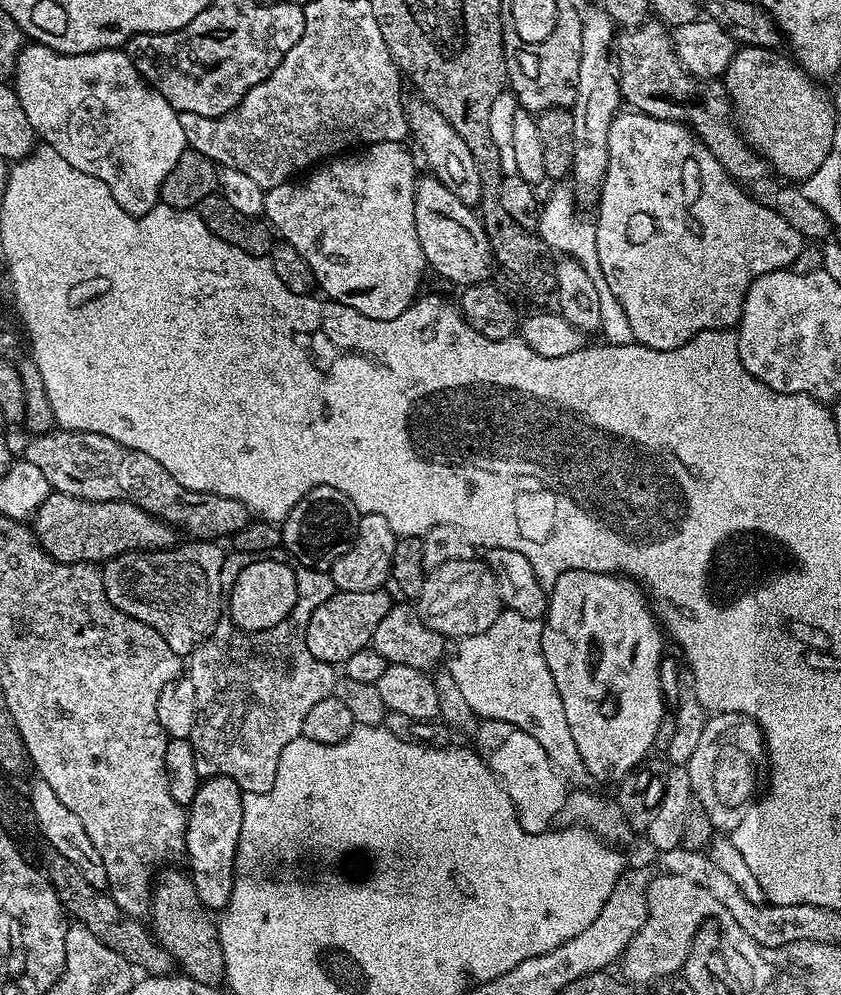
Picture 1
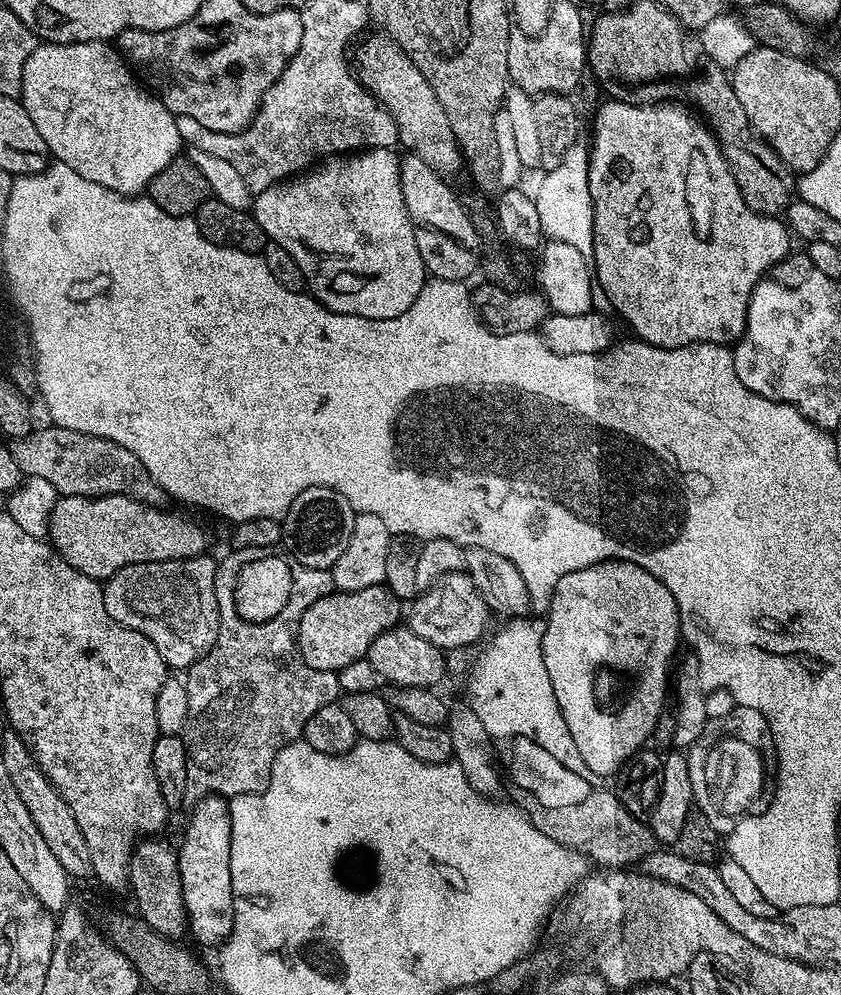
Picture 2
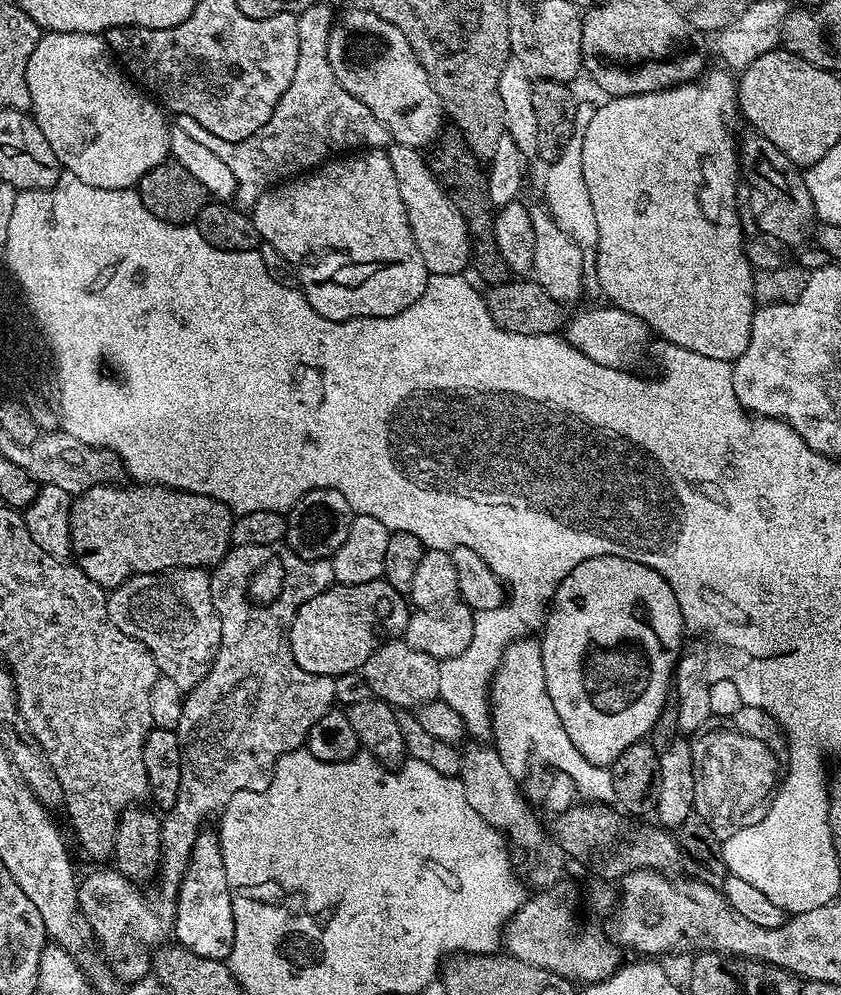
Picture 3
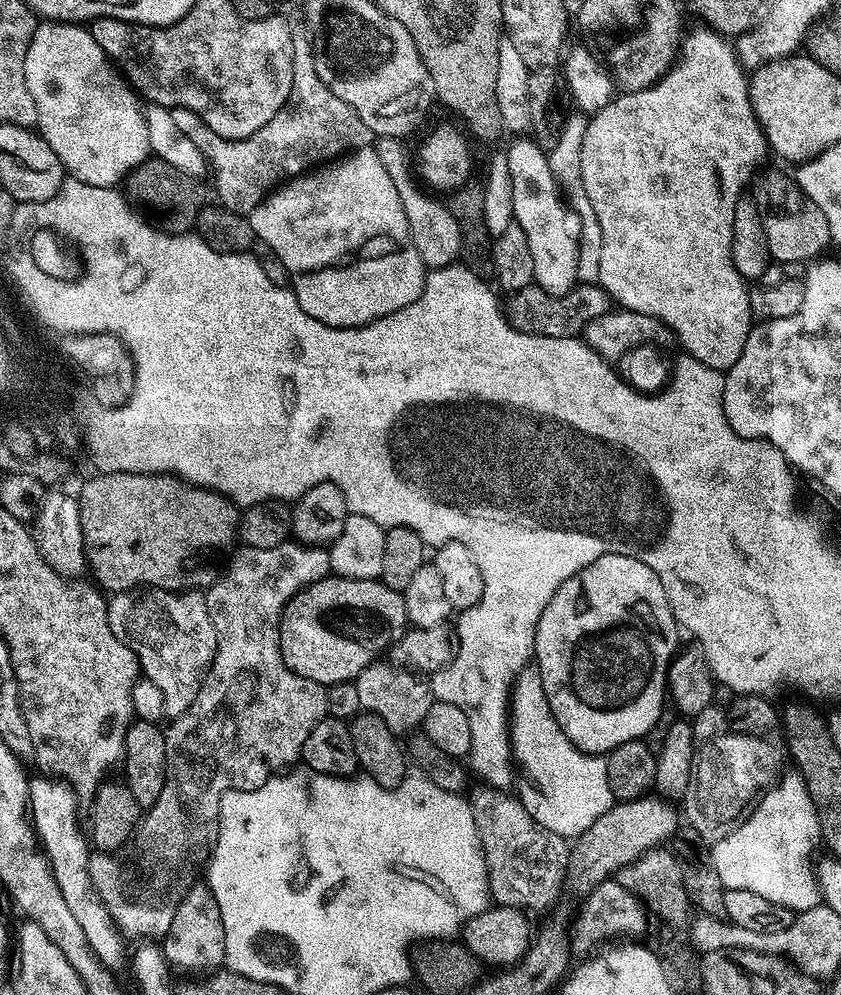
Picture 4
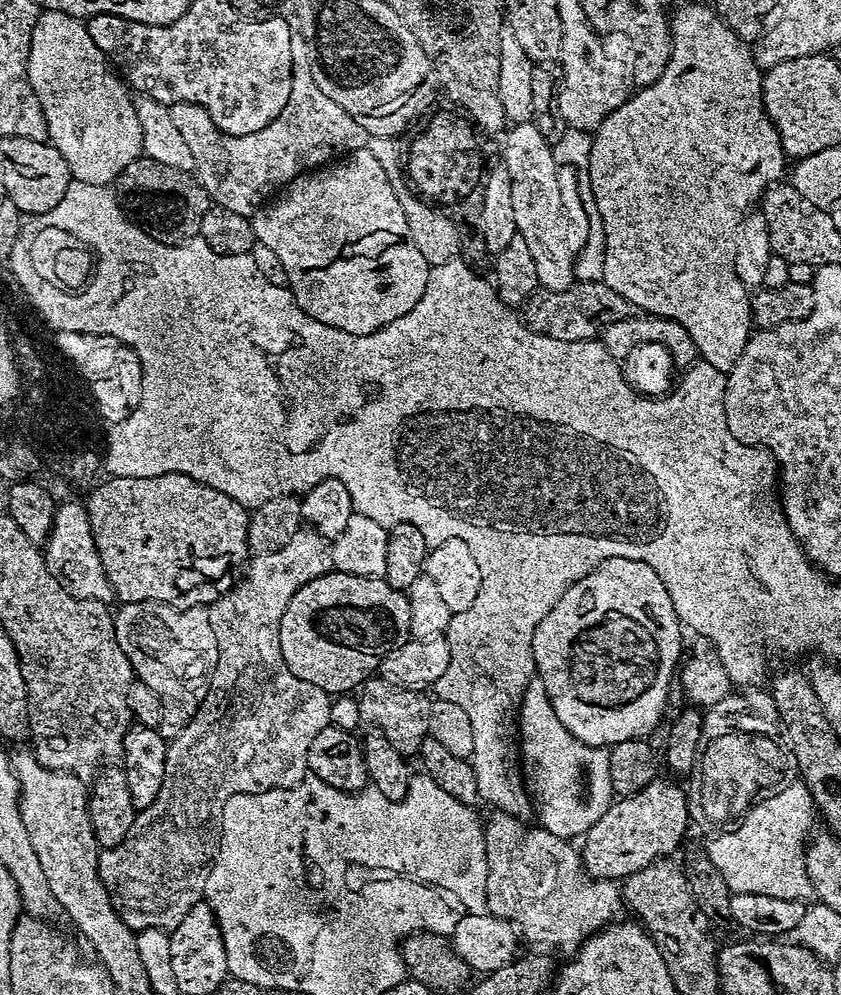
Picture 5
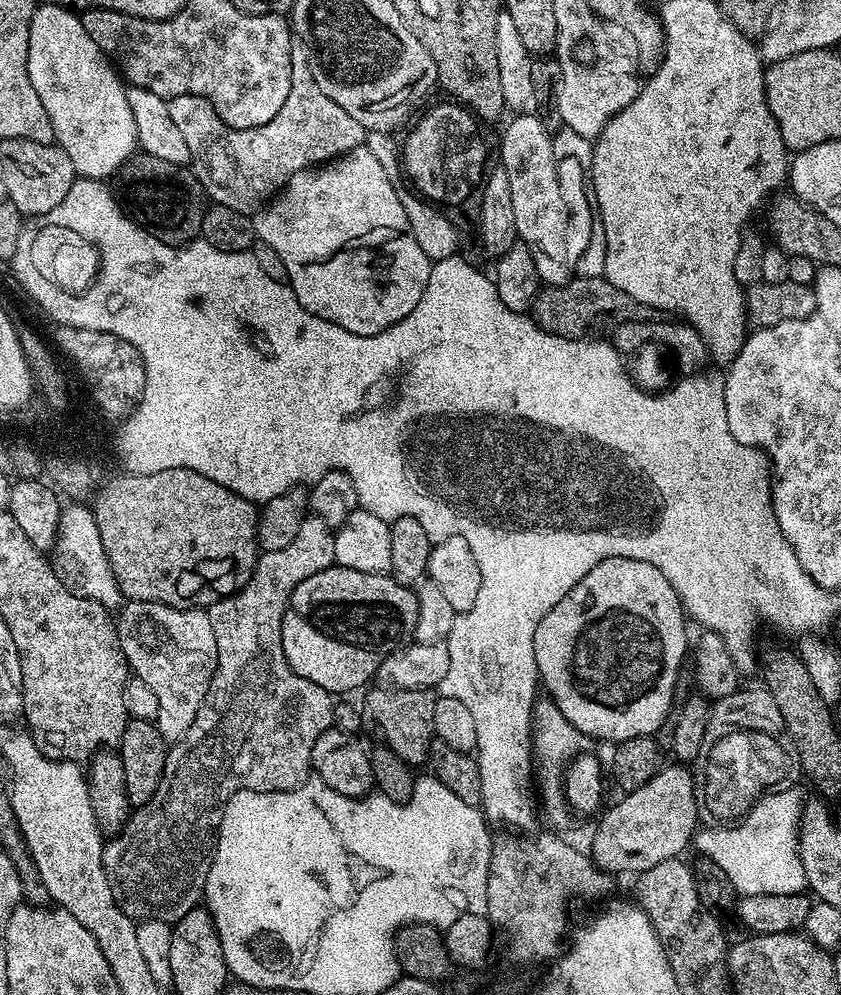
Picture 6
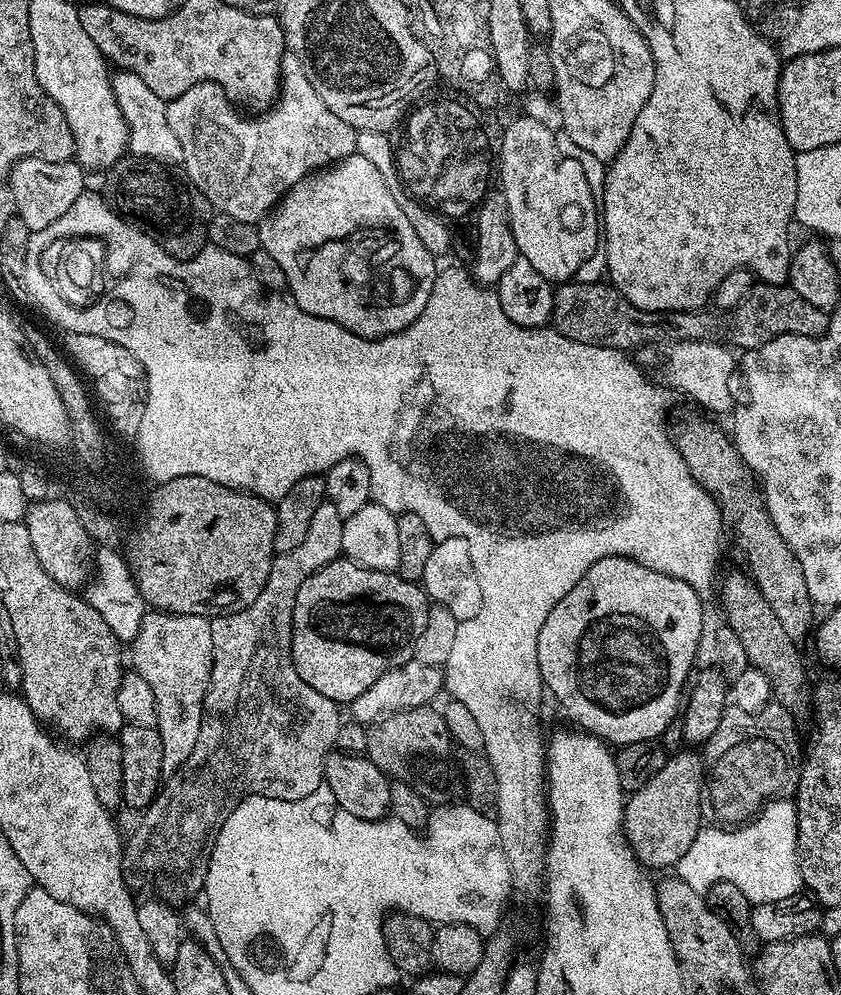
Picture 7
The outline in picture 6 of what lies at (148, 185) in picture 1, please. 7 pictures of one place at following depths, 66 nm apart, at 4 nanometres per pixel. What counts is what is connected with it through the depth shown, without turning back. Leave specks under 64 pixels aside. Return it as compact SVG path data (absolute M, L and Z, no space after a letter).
M52 2L52 4L41 3L37 6L32 15L32 21L30 22L28 69L30 70L30 82L34 82L34 91L38 94L38 98L42 98L42 106L46 106L46 114L50 114L50 122L52 123L52 133L54 135L55 143L58 145L60 151L66 154L66 158L70 158L70 162L74 166L77 177L86 180L98 180L101 182L115 177L116 173L119 172L120 167L134 155L138 148L134 114L130 110L130 102L128 101L125 81L122 79L119 71L114 67L111 59L105 56L103 50L96 45L94 38L90 38L90 34L86 34L86 29L82 27L79 15L77 15L73 9L64 8L59 2Z

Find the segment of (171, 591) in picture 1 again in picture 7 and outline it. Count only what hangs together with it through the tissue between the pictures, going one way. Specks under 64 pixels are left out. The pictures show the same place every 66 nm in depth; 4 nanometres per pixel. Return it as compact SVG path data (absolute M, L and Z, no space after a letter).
M152 610L147 613L138 630L138 634L130 642L132 648L131 667L154 690L156 703L155 728L162 738L162 770L165 774L177 772L190 758L190 750L194 750L194 742L198 742L198 730L204 713L204 699L208 693L208 683L212 677L212 621L206 616L176 616L173 612Z

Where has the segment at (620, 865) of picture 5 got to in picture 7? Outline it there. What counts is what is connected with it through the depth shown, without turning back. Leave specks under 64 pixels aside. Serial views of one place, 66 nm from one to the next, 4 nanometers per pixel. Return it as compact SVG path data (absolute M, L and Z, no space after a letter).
M694 750L673 753L661 771L645 786L629 795L624 808L625 840L648 870L671 869L686 854L704 818L704 763Z

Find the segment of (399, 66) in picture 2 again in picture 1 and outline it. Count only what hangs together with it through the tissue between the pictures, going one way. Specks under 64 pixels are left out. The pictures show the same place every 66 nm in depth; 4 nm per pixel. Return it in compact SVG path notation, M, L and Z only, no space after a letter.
M423 98L415 99L409 99L406 104L408 130L428 163L427 171L438 182L442 182L442 186L446 186L446 190L450 190L450 194L454 194L458 202L469 206L479 205L482 186L478 178L478 166L474 166L474 154L470 154L466 142L458 138L458 130L454 130L454 126L450 126L450 122L446 122L446 118L442 118L442 114L438 114L432 104Z

